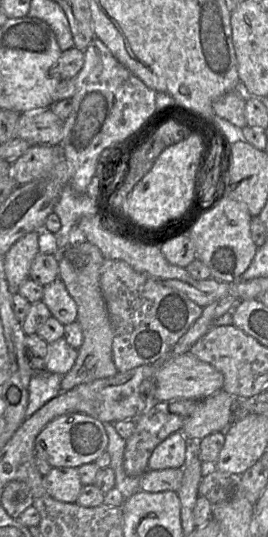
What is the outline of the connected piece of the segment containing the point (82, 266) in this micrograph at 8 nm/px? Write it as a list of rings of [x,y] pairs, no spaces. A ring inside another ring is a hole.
[[[88,241],[72,244],[59,262],[59,278],[77,304],[77,322],[81,325],[83,333],[83,343],[77,349],[75,363],[62,376],[60,383],[62,392],[96,379],[114,376],[118,372],[112,356],[113,330],[100,289],[100,269],[103,262],[104,256],[98,247]],[[71,253],[75,253],[72,262]]]

